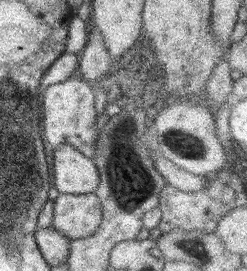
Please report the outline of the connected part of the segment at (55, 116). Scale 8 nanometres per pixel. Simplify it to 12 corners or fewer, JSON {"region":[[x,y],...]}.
{"region":[[83,80],[41,92],[41,136],[94,159],[94,90]]}

